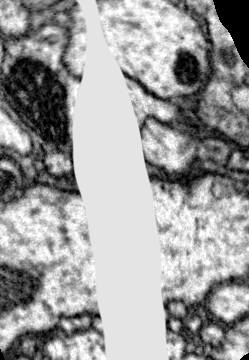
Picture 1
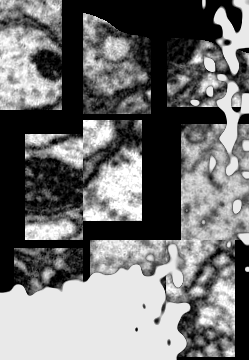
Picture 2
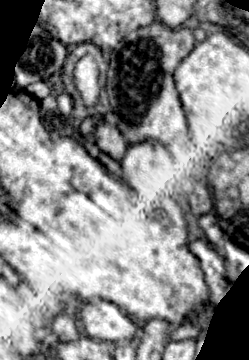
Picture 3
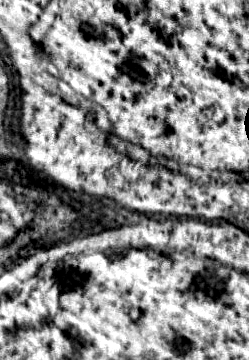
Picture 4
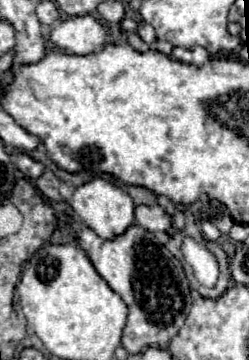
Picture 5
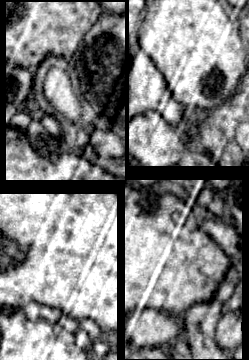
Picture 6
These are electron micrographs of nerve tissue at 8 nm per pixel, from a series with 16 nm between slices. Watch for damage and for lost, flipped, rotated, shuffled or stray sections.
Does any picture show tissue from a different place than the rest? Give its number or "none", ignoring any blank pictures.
4

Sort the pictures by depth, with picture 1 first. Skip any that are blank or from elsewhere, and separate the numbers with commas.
1, 2, 6, 5, 3

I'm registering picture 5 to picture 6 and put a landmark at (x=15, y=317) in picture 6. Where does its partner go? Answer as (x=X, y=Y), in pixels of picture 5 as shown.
(x=215, y=48)

